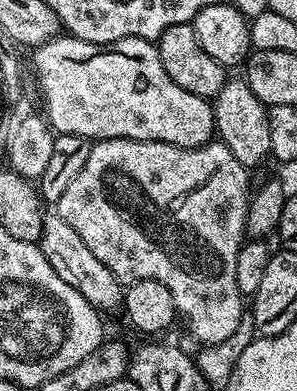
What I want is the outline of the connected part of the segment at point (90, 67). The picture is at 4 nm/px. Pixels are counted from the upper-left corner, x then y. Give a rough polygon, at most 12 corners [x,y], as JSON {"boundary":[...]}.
{"boundary":[[140,37],[33,48],[55,132],[203,147],[214,108]]}

